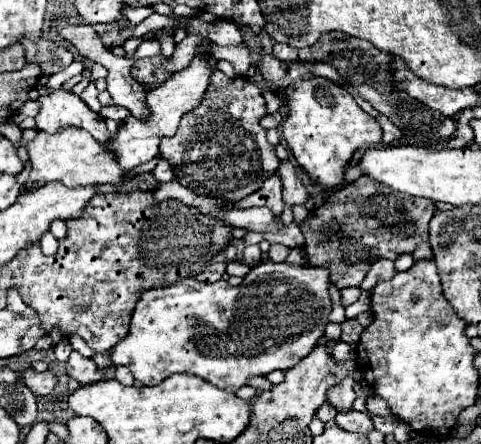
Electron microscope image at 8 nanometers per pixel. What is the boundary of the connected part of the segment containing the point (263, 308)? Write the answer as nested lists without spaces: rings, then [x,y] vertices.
[[[259,262],[257,266],[251,268],[251,272],[245,276],[245,282],[239,284],[239,286],[231,286],[227,280],[219,280],[219,282],[213,282],[213,284],[203,284],[203,282],[191,278],[191,276],[185,276],[175,284],[151,288],[151,290],[145,290],[141,294],[141,298],[137,300],[135,310],[133,310],[129,334],[127,334],[125,340],[121,340],[111,350],[111,360],[113,360],[115,366],[127,366],[133,372],[133,376],[137,380],[141,380],[143,384],[155,386],[155,384],[163,382],[165,378],[169,378],[171,374],[185,372],[185,374],[201,376],[217,388],[237,392],[241,386],[247,386],[247,380],[251,376],[267,376],[273,370],[283,370],[285,372],[285,370],[293,368],[301,358],[305,358],[309,354],[309,350],[313,350],[313,346],[325,334],[325,326],[329,324],[329,312],[333,308],[333,302],[331,302],[331,296],[329,296],[329,284],[331,284],[331,280],[329,280],[329,270],[327,268],[323,268],[323,266],[295,266],[295,264],[287,264],[287,262],[281,262],[281,264],[277,264],[277,262]]]

